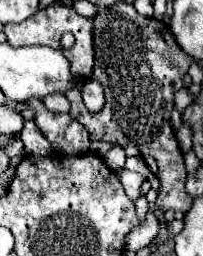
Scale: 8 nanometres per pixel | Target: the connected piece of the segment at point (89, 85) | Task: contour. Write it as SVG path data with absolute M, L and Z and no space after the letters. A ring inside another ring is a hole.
M89 79L85 85L83 85L83 101L87 105L89 111L101 111L103 105L105 105L105 99L103 99L103 87L97 79Z

